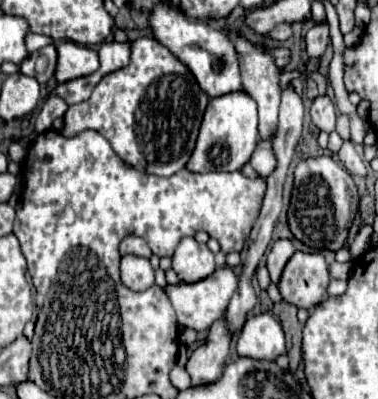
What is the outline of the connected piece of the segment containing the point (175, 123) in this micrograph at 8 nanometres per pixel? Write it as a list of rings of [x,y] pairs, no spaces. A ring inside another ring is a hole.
[[[141,37],[131,43],[131,63],[107,75],[91,93],[91,97],[83,103],[71,105],[65,113],[65,125],[63,125],[63,135],[73,137],[79,135],[87,129],[99,131],[113,147],[113,151],[131,167],[139,171],[147,171],[153,175],[173,175],[181,167],[187,165],[195,139],[199,133],[199,125],[203,119],[203,113],[207,109],[209,97],[207,93],[197,85],[193,73],[189,71],[187,65],[183,65],[165,45],[161,45],[157,39]]]

